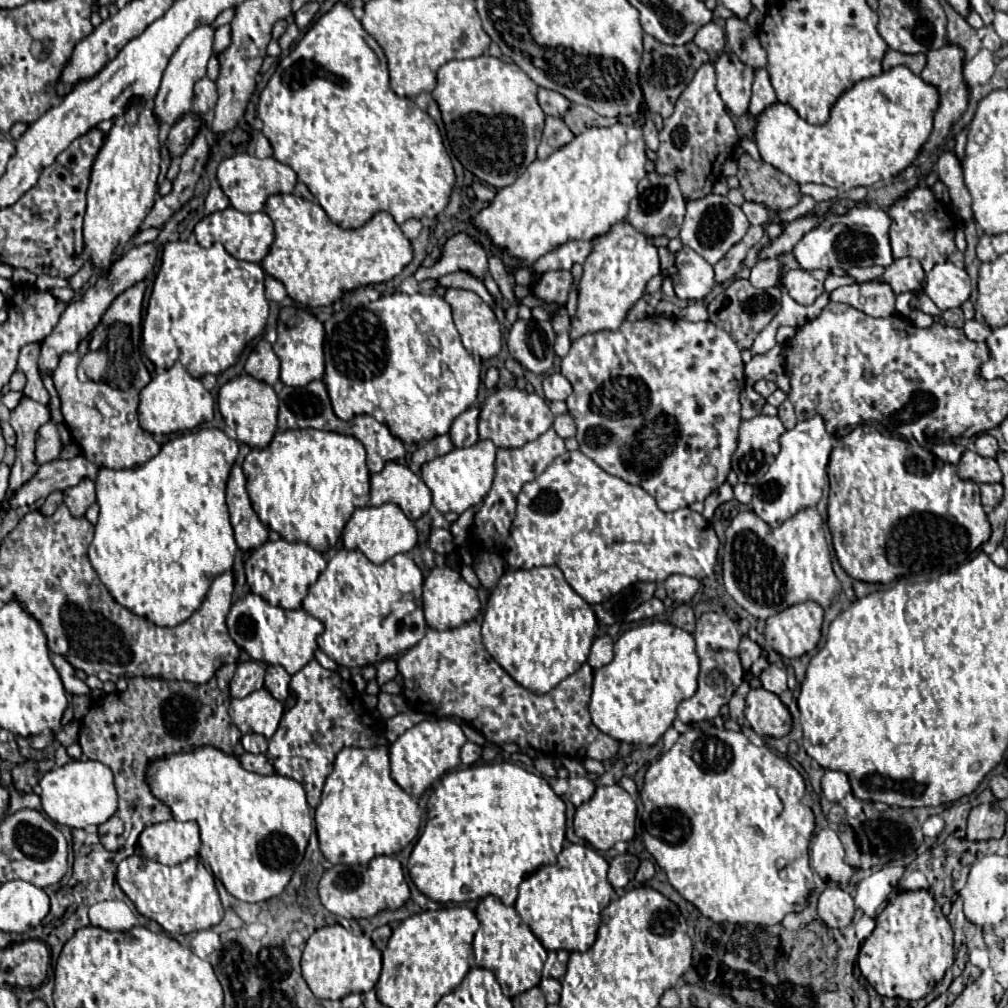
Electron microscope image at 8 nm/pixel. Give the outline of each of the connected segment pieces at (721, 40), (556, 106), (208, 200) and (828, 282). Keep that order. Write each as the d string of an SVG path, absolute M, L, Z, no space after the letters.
M711 21L711 23L703 25L703 27L697 31L693 43L695 43L699 49L711 53L711 57L715 57L715 53L723 51L723 47L725 47L725 31L723 31L723 27L721 27L719 23Z
M543 87L537 89L537 101L539 101L541 109L545 111L545 115L553 115L553 117L561 117L571 105L561 93L551 91L551 89L543 89Z
M211 187L205 197L205 215L211 215L211 213L227 209L227 207L229 207L227 195L219 187Z
M827 273L827 279L825 279L825 289L827 289L827 291L833 291L833 289L837 289L837 287L853 285L855 283L857 283L857 281L855 281L853 277L847 277L847 275L839 277L839 275Z

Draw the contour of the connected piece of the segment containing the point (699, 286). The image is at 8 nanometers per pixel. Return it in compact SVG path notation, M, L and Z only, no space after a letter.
M683 247L675 255L675 267L677 275L673 279L675 295L679 299L703 299L707 293L711 293L715 281L713 281L713 267L691 247Z

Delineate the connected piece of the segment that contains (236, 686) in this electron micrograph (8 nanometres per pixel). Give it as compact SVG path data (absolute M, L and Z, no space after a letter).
M241 661L229 684L230 696L235 699L243 699L253 691L263 689L263 679L265 679L265 665L263 663Z

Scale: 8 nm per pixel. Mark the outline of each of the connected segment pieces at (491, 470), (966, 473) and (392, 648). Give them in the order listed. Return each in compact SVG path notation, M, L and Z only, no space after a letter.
M477 441L465 449L453 449L443 457L437 457L421 467L421 477L433 493L433 505L441 513L463 513L469 507L481 503L491 489L495 475L495 451L497 447L491 441Z
M965 451L957 467L959 467L961 479L971 479L975 483L999 483L1001 481L1001 469L997 461L981 457L975 451Z
M341 549L309 587L303 609L325 625L317 643L333 661L343 667L377 665L423 639L427 623L423 617L421 587L423 575L407 555L395 555L375 565L361 551Z

